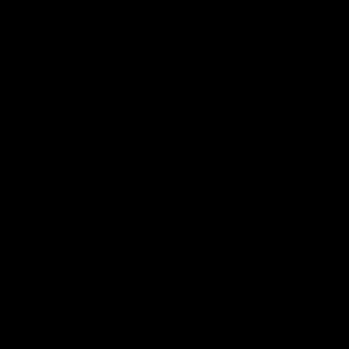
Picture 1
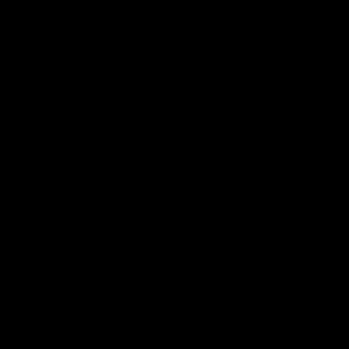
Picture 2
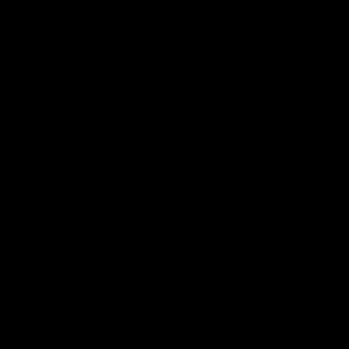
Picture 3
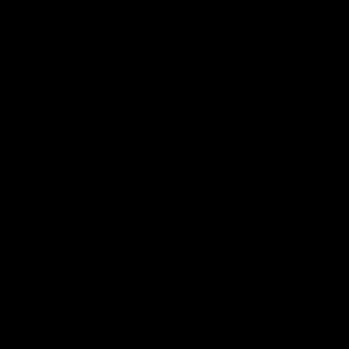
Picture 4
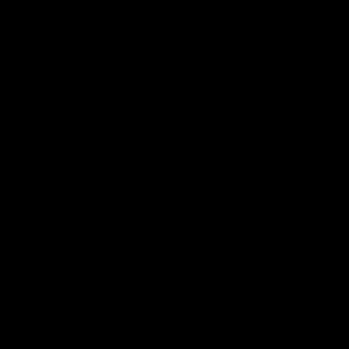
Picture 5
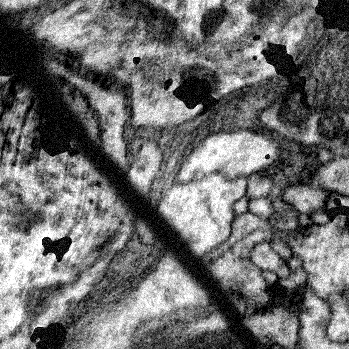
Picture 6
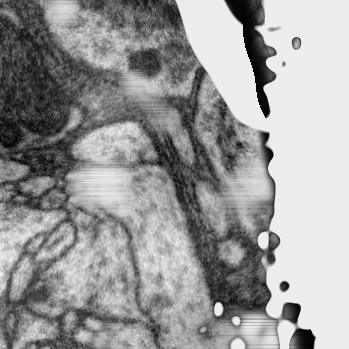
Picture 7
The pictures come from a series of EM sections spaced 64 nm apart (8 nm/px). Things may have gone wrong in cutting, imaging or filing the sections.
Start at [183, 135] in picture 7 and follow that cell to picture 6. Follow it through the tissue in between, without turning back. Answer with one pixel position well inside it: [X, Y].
[145, 169]

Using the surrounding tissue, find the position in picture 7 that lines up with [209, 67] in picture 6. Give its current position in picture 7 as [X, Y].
[138, 50]

